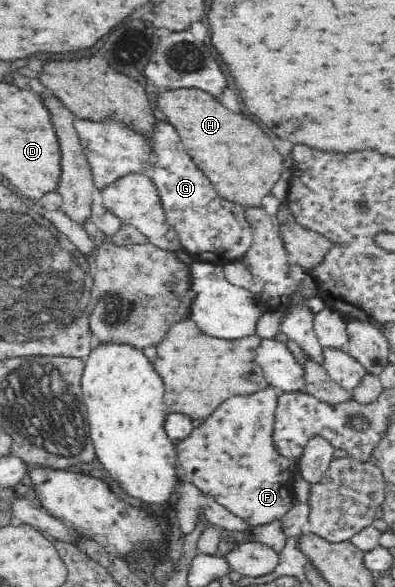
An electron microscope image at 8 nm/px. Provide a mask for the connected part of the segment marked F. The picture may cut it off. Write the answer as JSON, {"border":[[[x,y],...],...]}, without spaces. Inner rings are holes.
{"border":[[[267,387],[247,396],[233,396],[229,402],[221,404],[213,416],[205,419],[203,424],[195,427],[193,432],[176,446],[177,465],[181,479],[193,483],[206,495],[212,497],[233,514],[245,518],[253,527],[271,522],[282,516],[295,503],[291,488],[292,464],[289,459],[277,455],[271,432],[279,391]]]}

